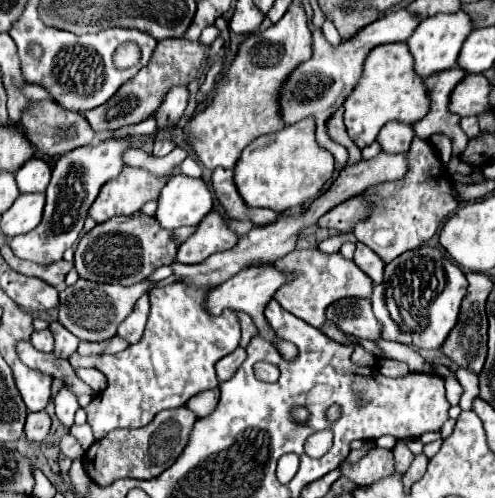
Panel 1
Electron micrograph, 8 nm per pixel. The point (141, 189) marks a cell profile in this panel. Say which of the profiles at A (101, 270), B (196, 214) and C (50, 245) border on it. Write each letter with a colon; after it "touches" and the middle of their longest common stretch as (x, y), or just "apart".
A: touches (119, 215)
B: touches (166, 183)
C: touches (102, 185)

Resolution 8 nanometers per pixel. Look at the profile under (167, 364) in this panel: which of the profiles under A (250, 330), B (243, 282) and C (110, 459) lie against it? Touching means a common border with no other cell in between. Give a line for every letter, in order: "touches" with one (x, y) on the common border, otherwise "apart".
A: touches (239, 327)
B: touches (214, 314)
C: touches (143, 426)

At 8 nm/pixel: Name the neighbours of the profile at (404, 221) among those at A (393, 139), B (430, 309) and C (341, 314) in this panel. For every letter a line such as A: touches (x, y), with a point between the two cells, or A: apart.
A: touches (410, 144)
B: touches (404, 252)
C: apart

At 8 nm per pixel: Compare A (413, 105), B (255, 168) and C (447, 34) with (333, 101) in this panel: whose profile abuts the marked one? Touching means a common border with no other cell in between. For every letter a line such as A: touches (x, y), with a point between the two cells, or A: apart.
A: touches (364, 63)
B: touches (315, 135)
C: touches (415, 30)

